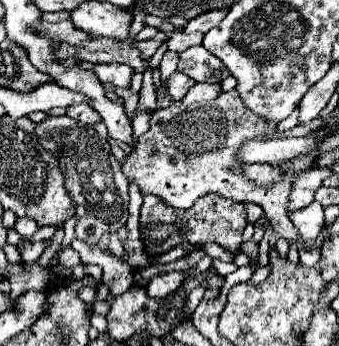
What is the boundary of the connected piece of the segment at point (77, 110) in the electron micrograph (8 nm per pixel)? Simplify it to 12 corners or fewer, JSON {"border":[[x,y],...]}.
{"border":[[90,105],[68,107],[68,117],[96,125],[102,117]]}

